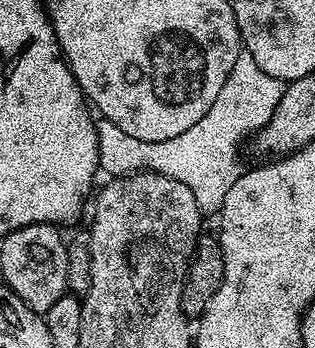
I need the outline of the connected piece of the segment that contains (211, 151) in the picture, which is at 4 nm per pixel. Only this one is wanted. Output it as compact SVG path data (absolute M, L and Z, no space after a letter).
M241 51L237 55L237 63L233 63L233 71L229 71L229 79L221 86L217 99L213 99L213 107L189 127L189 131L181 131L168 141L142 141L133 139L133 135L125 135L117 123L96 120L97 151L99 167L112 178L126 177L129 173L160 173L177 179L177 183L185 183L189 191L197 199L197 207L204 215L218 214L223 206L227 189L233 180L231 173L231 152L250 138L273 119L273 111L277 111L277 103L281 103L284 82L273 75L265 75L257 63L253 63L250 55Z

